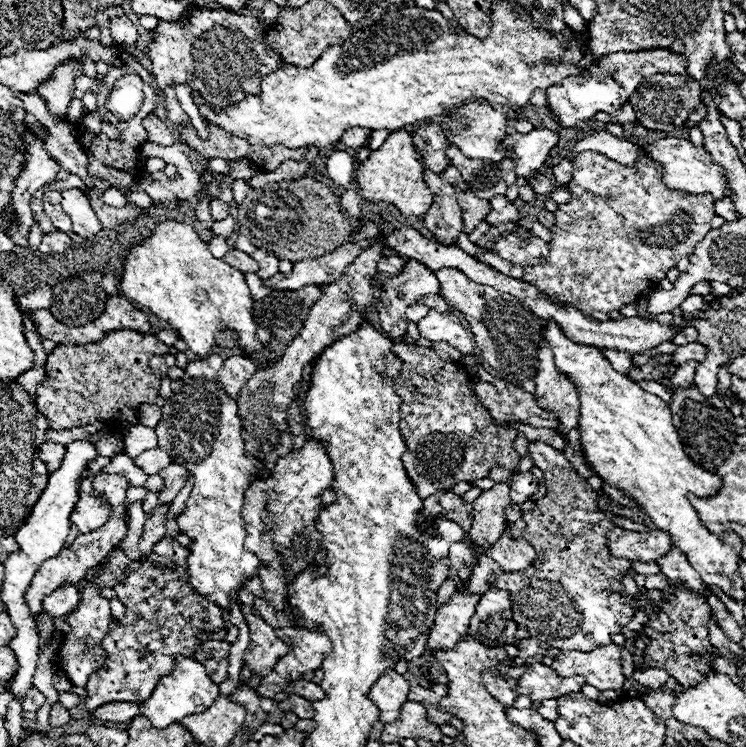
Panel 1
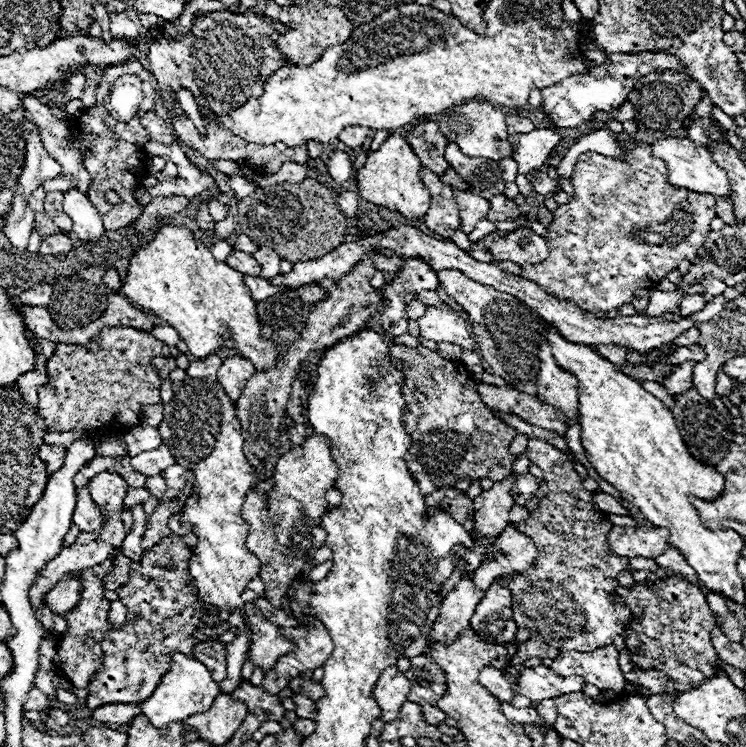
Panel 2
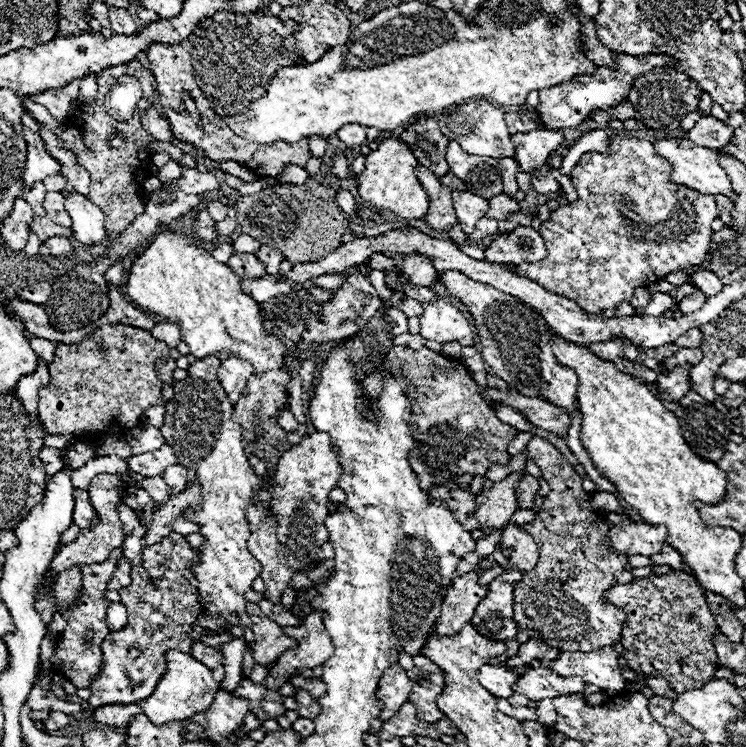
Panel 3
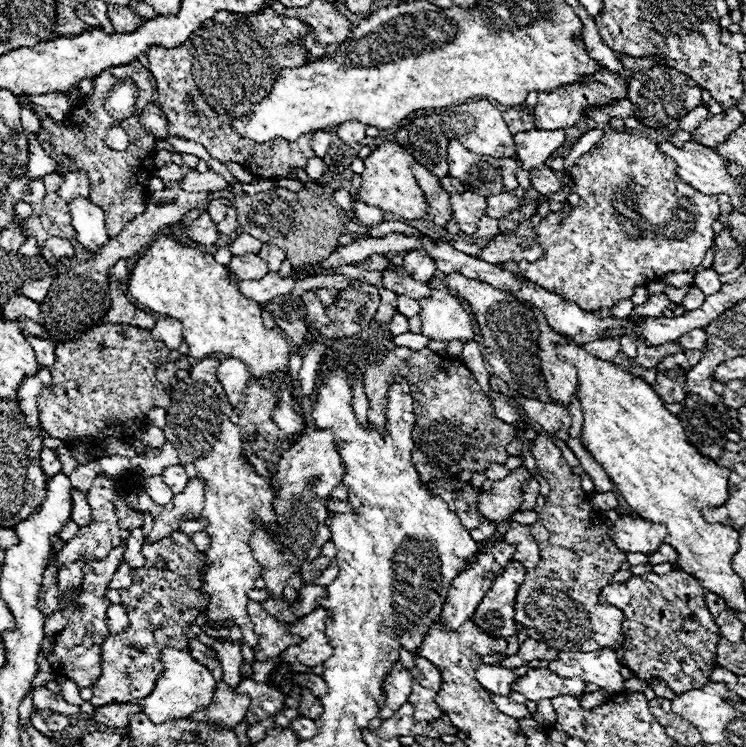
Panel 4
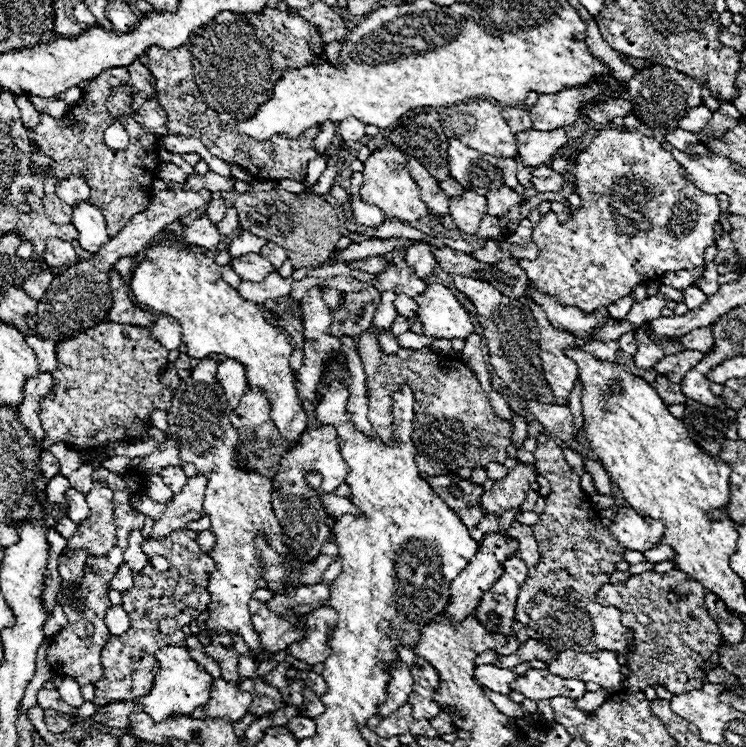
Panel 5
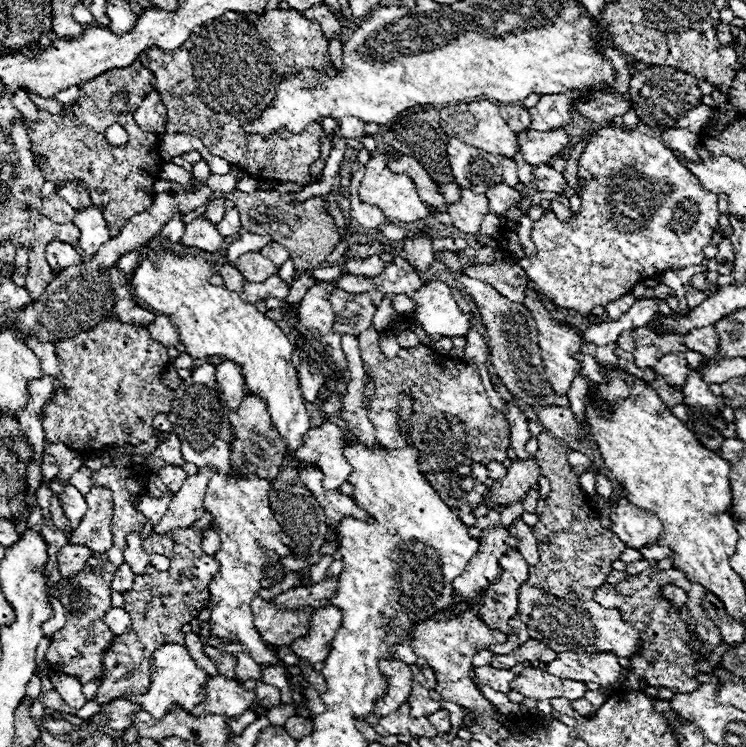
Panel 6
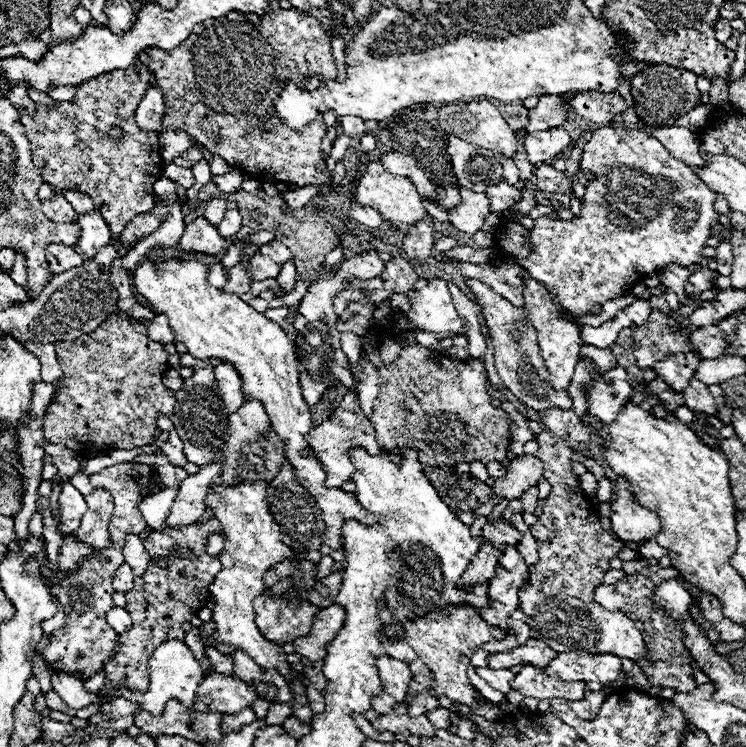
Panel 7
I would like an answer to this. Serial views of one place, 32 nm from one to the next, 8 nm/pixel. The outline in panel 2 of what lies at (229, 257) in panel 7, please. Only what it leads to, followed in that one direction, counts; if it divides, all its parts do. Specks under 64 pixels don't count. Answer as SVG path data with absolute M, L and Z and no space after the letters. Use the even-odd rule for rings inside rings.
M240 234L240 236L236 238L236 242L234 242L234 250L242 250L242 252L246 252L246 254L254 254L254 252L258 250L258 244L256 244L250 236Z

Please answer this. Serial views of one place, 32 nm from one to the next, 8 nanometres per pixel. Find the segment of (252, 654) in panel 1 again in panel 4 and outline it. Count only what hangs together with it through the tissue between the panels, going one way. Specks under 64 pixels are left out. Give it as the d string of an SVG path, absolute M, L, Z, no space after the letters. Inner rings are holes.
M250 600L248 612L254 624L254 630L258 634L258 646L256 646L256 660L268 660L284 652L288 646L300 642L298 634L290 634L288 626L284 622L276 622L274 616L264 612L260 602Z

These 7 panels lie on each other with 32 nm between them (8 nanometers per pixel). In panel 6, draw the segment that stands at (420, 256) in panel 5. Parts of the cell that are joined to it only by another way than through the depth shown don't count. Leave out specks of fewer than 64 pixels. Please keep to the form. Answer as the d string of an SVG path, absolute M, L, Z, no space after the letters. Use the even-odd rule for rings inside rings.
M416 228L420 236L404 238L404 258L418 270L424 272L432 262L434 262L434 252L432 252L432 238L424 228Z

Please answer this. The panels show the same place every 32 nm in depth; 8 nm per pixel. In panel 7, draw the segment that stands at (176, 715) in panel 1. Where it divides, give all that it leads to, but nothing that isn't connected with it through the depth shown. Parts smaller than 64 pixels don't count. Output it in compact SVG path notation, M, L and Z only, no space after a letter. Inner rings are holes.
M166 640L154 650L154 654L150 658L150 688L146 692L122 688L120 696L128 698L132 702L138 702L144 710L148 710L152 714L162 714L164 706L170 698L180 698L180 702L184 702L188 708L192 708L194 698L196 698L196 690L198 690L200 682L204 680L204 676L206 674L204 674L200 662L194 658L192 650L184 642Z

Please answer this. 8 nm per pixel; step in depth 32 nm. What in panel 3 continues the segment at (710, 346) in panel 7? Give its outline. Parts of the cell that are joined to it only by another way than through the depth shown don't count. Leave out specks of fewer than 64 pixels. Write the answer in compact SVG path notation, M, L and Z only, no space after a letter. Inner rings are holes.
M688 330L688 334L676 338L674 344L680 346L680 348L700 348L702 346L702 338L704 338L702 330Z

